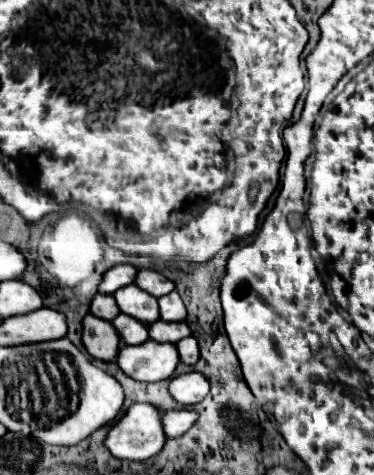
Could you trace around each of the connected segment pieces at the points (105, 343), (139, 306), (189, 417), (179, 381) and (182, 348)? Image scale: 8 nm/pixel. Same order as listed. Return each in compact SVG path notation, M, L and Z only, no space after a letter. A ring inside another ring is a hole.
M88 314L82 320L82 344L92 358L114 362L118 356L120 338L110 322Z
M136 284L116 290L114 300L122 314L130 314L132 318L136 318L144 324L152 324L152 322L160 320L158 300L150 294L144 294L144 290L140 290Z
M166 410L162 412L162 426L164 426L164 434L166 438L178 438L182 436L194 422L196 422L196 412L188 412L188 410Z
M188 372L182 376L172 378L168 392L172 394L172 398L176 398L176 402L180 402L182 406L192 406L198 404L210 390L210 384L204 376L200 376L198 372Z
M194 336L182 338L180 342L176 342L176 348L178 348L178 354L180 354L180 362L190 364L190 366L194 366L198 362L200 354L198 354L198 342L196 342Z

